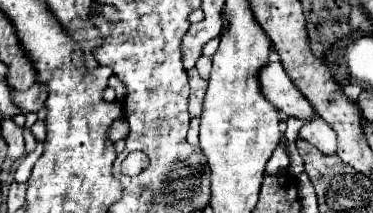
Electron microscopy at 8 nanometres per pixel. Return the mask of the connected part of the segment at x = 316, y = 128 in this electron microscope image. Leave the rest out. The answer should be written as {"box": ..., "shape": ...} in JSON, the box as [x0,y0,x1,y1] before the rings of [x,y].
{"box":[300,117,338,155],"shape":[[[322,117],[306,121],[304,127],[300,129],[300,139],[310,141],[314,147],[318,147],[326,155],[336,155],[336,149],[338,149],[336,133]]]}

